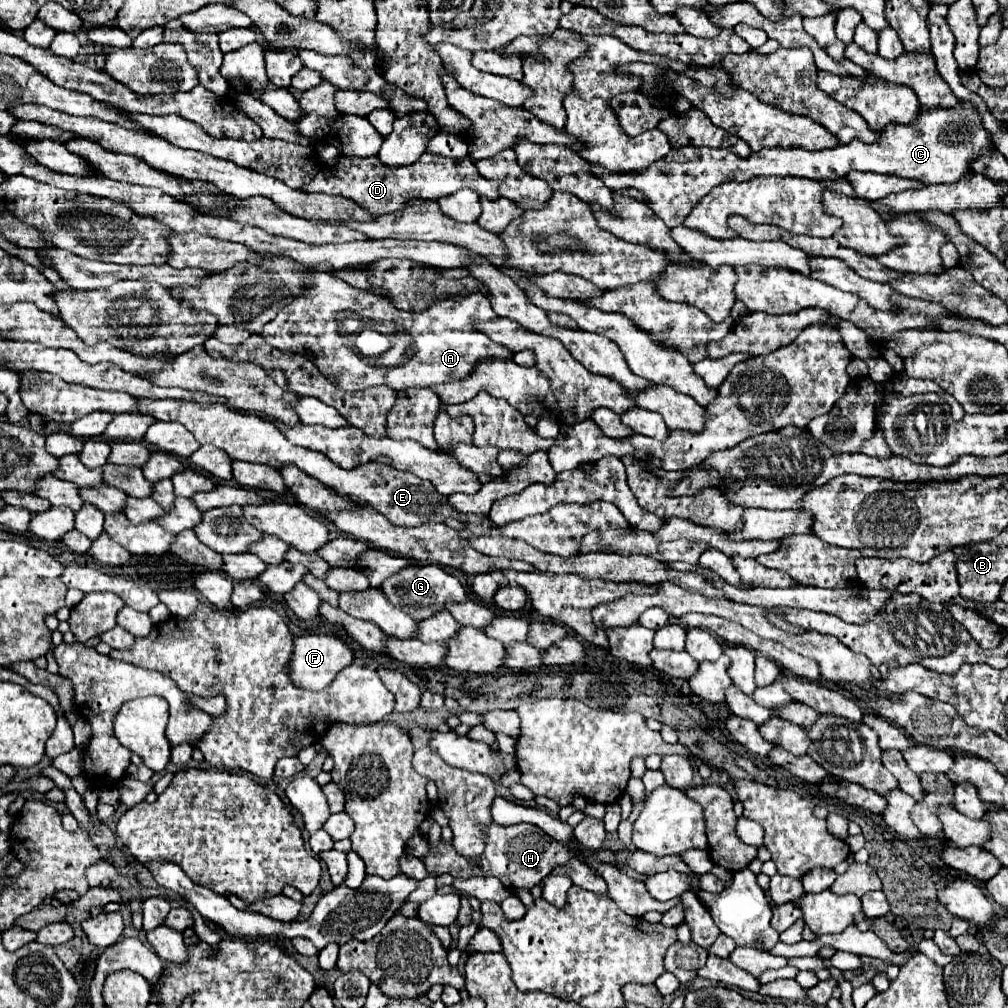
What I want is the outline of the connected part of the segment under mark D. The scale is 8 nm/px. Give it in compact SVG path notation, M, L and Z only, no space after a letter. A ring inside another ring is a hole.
M423 154L417 162L409 166L399 168L387 168L381 166L381 160L377 156L371 158L357 158L357 156L341 156L337 164L331 168L325 168L325 172L319 172L309 184L305 184L303 192L325 192L325 194L339 194L349 200L353 200L357 206L365 208L371 214L389 214L393 210L401 210L409 198L419 200L437 200L441 196L453 194L461 188L471 188L479 192L479 196L485 196L489 200L495 200L497 188L485 178L477 174L477 168L473 166L473 160L469 156L465 158L445 158L437 154Z

